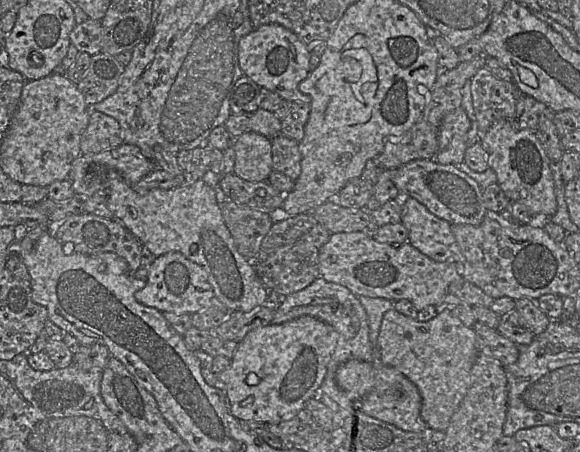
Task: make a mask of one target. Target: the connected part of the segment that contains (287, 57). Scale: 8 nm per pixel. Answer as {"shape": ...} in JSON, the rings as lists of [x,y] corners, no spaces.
{"shape":[[[264,24],[252,28],[239,47],[239,60],[246,78],[261,87],[275,90],[282,99],[308,105],[310,96],[300,90],[301,83],[310,72],[310,46],[305,44],[292,30],[277,24]]]}

